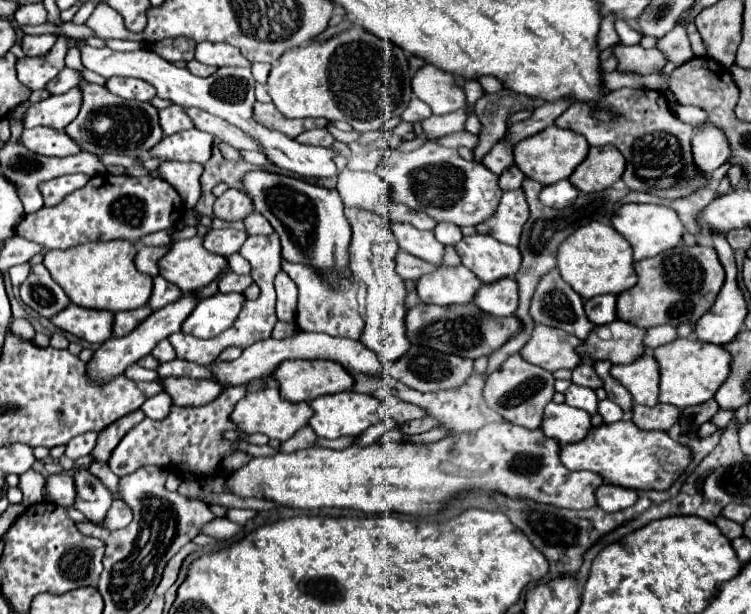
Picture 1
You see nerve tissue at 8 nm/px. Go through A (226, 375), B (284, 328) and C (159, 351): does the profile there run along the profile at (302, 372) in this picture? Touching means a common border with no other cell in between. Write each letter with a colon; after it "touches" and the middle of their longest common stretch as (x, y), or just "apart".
A: touches (313, 359)
B: apart
C: apart

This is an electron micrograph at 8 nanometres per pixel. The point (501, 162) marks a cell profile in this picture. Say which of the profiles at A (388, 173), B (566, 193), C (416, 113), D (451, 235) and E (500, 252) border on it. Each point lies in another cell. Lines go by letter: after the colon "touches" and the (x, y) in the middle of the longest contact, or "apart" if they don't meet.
A: touches (489, 169)
B: apart
C: apart
D: apart
E: apart

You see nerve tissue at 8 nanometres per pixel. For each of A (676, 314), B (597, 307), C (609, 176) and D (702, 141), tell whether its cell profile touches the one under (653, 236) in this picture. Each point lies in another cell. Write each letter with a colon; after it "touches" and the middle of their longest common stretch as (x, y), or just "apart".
A: touches (658, 254)
B: apart
C: apart
D: apart

